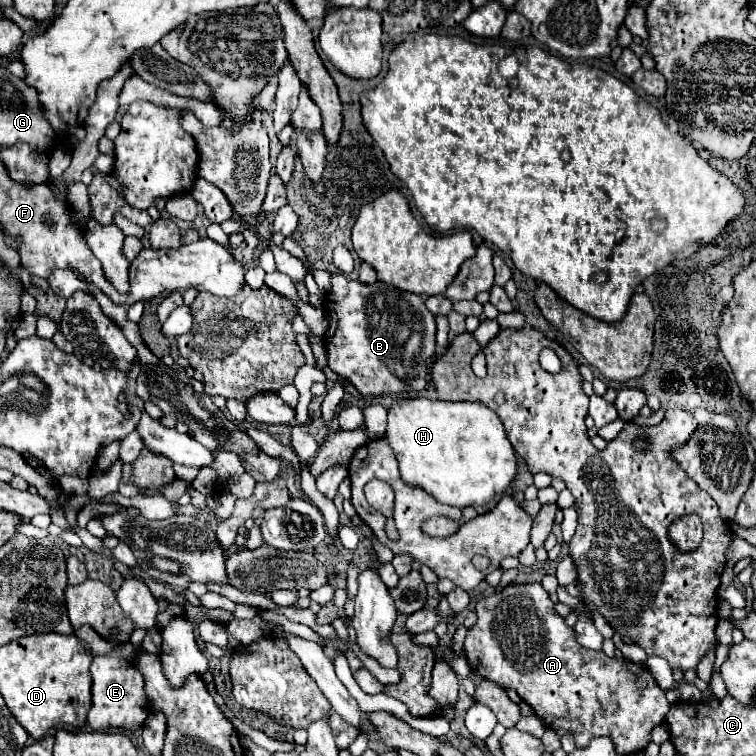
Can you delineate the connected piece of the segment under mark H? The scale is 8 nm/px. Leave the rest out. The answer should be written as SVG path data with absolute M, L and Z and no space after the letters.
M426 397L396 401L388 409L386 437L398 459L402 479L414 487L426 489L444 505L452 505L458 509L486 505L494 497L504 495L518 475L518 457L506 437L502 419L482 403L430 401Z

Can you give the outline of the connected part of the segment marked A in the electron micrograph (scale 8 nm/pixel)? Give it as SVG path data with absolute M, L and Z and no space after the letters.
M512 583L502 593L480 599L476 603L476 615L478 621L472 629L468 629L464 641L464 651L472 673L498 683L506 691L514 689L558 735L572 731L578 747L586 747L590 737L610 735L614 737L616 749L622 755L636 753L650 743L650 731L656 725L664 723L666 713L670 711L670 703L650 671L644 665L628 661L624 667L620 661L606 657L602 651L592 651L580 645L576 639L576 631L568 627L564 619L554 611L554 603L540 583Z

